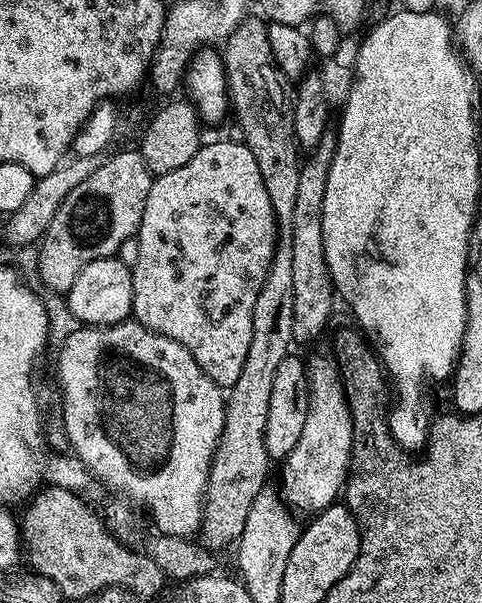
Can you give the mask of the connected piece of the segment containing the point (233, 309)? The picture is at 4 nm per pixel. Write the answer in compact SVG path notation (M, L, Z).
M218 140L215 144L203 143L186 165L180 166L179 169L174 169L170 173L159 175L151 183L148 190L148 202L144 206L142 221L136 233L140 244L140 258L132 267L134 273L133 319L153 332L164 334L183 344L208 374L208 378L212 378L212 382L216 382L224 390L229 390L233 386L244 367L248 346L252 341L253 306L256 305L257 295L264 286L265 276L269 272L273 258L274 244L277 242L277 222L274 220L272 204L269 202L268 193L264 188L260 169L256 166L256 159L247 144L235 140Z

